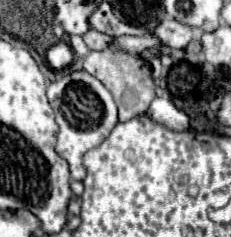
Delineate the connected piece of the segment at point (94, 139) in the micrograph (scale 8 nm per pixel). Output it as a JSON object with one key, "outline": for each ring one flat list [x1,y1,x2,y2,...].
{"outline":[[80,70,80,72,66,72,60,80,52,82,48,86,48,102,54,108,56,122,60,126,58,130,58,142,56,152,70,164,70,174,74,180,84,180,84,154,98,146,108,134,114,130,118,122,118,110,114,104,112,94,108,88,94,78,92,74]]}

